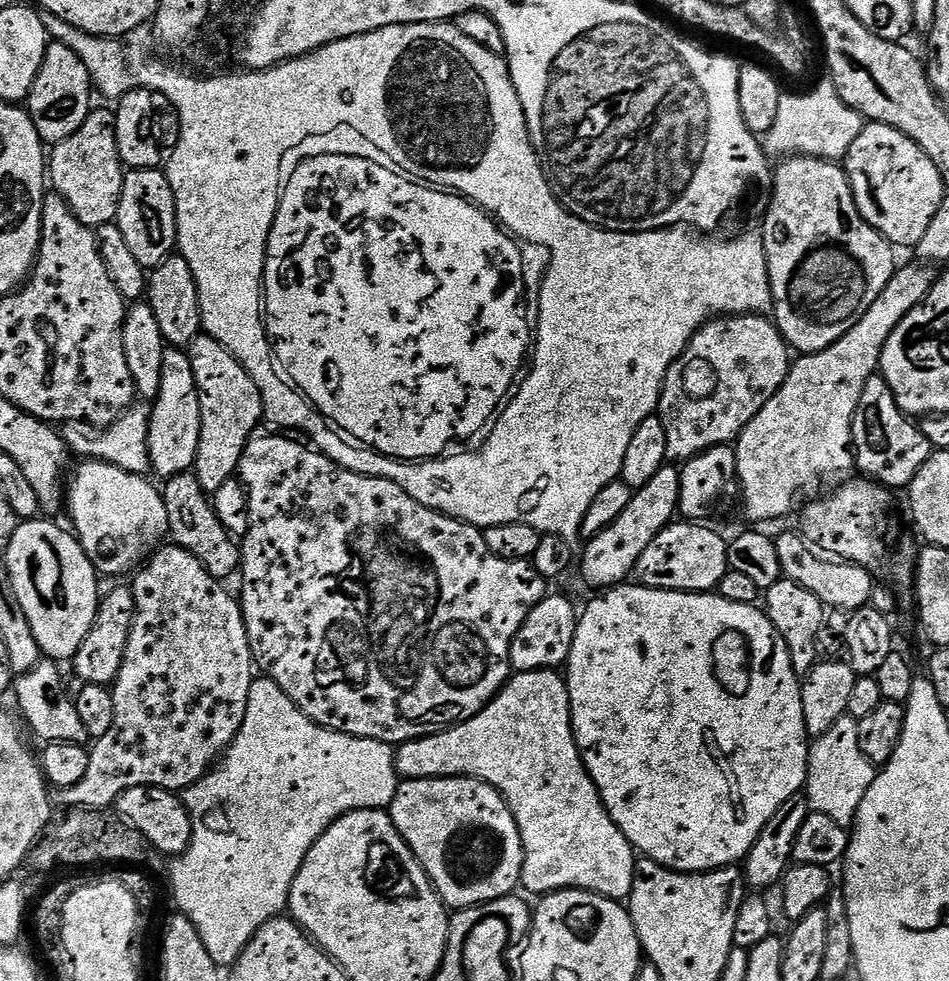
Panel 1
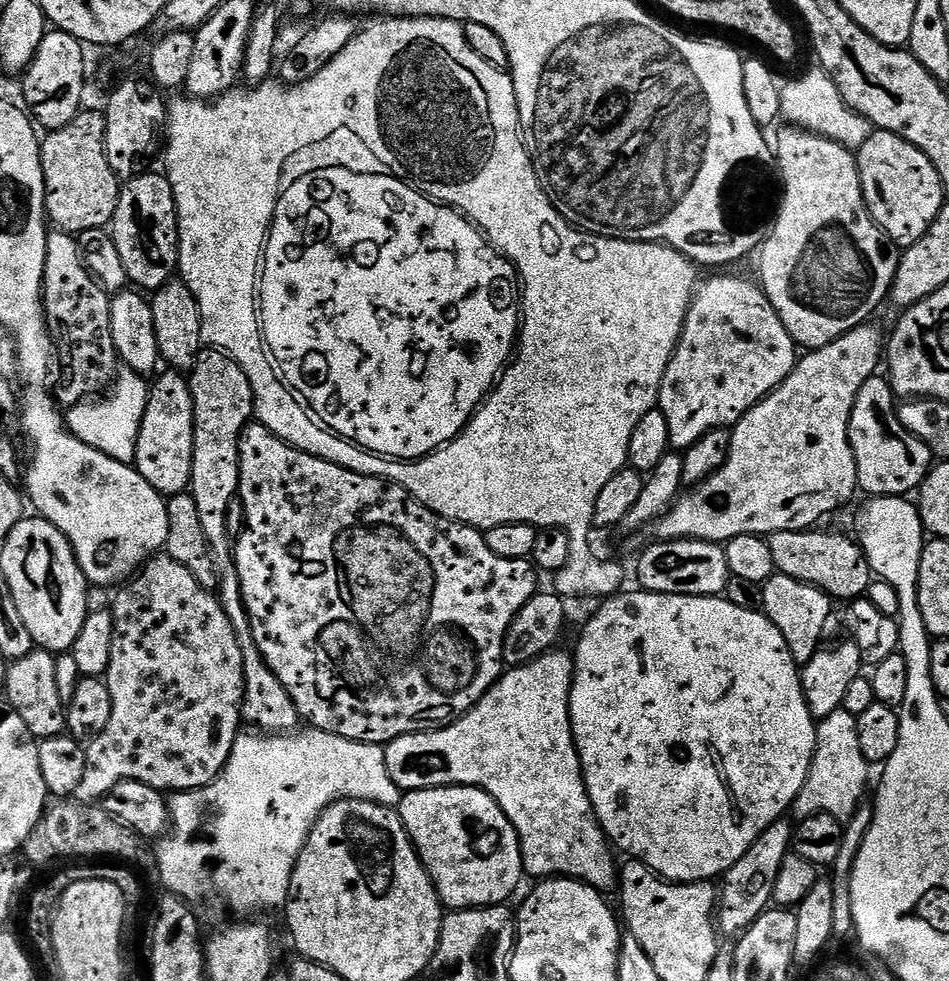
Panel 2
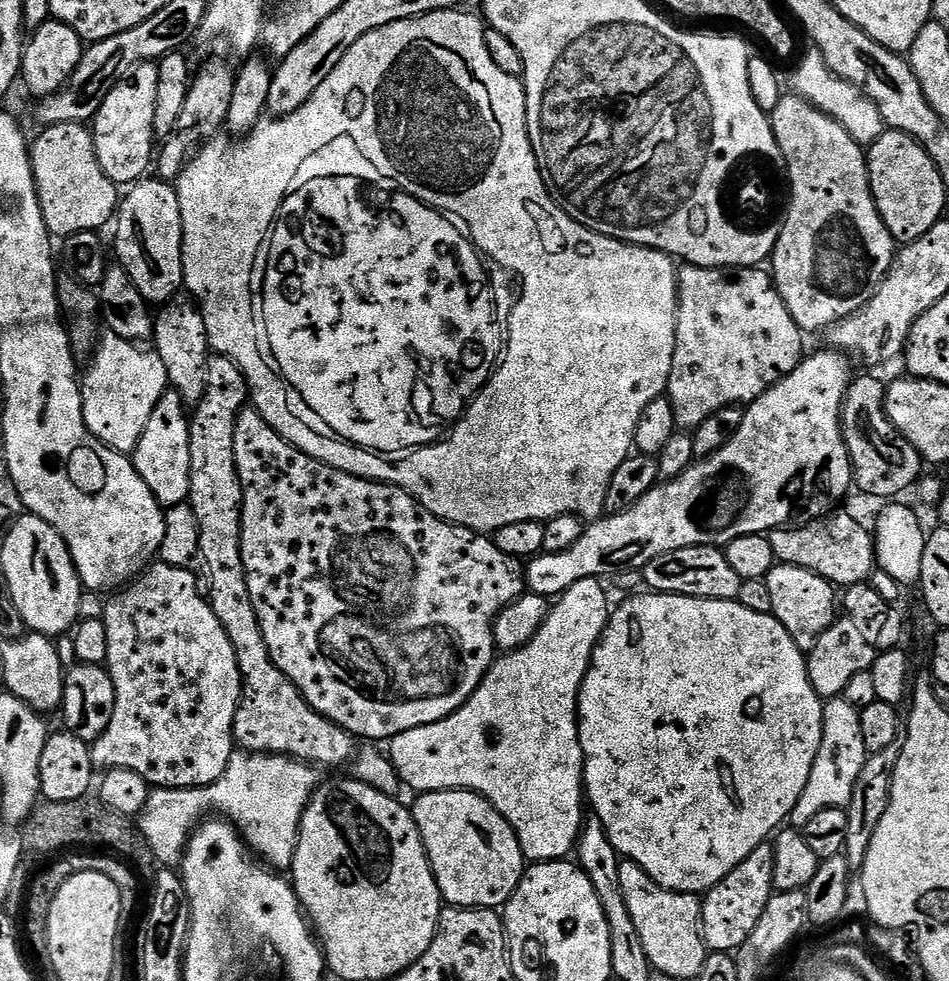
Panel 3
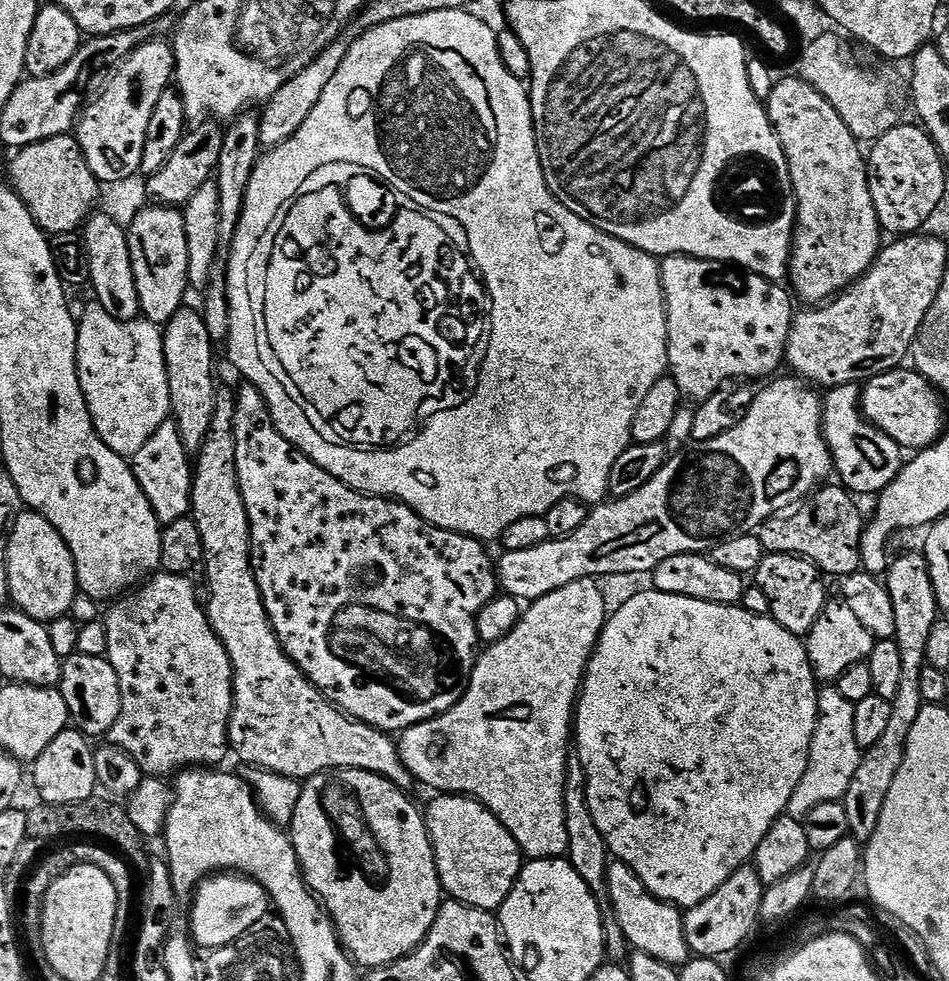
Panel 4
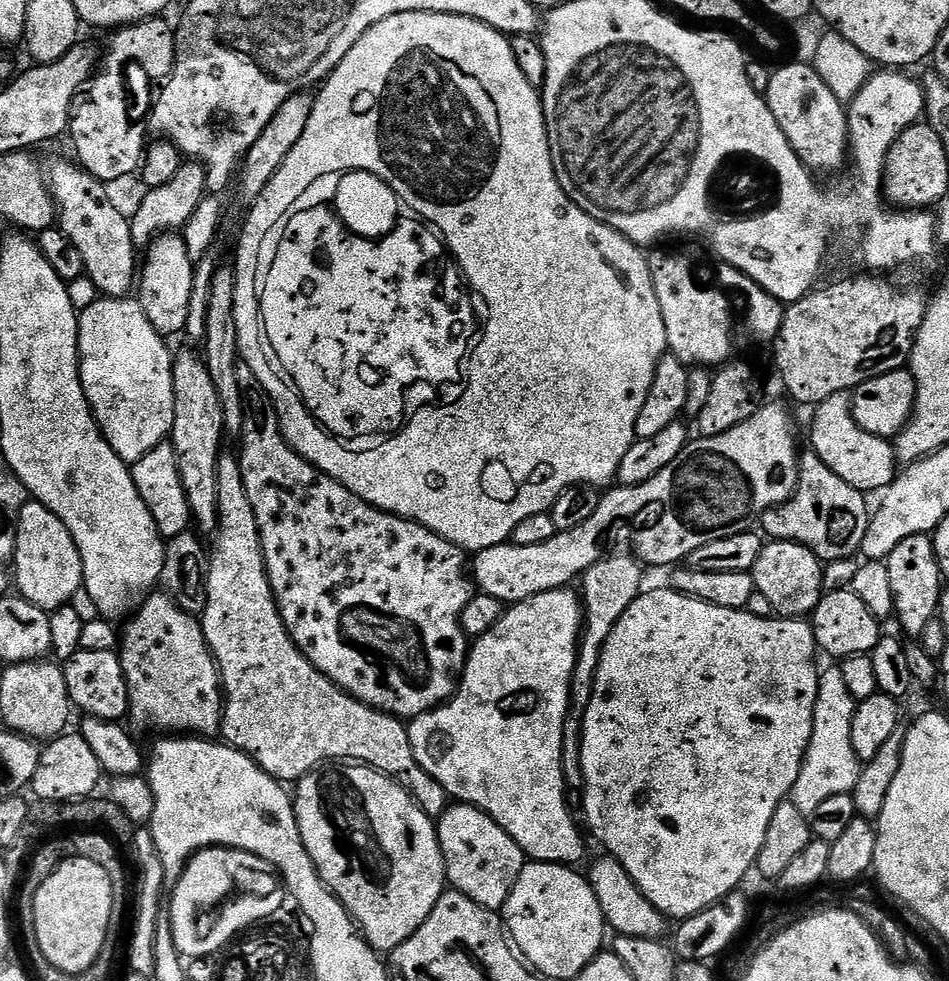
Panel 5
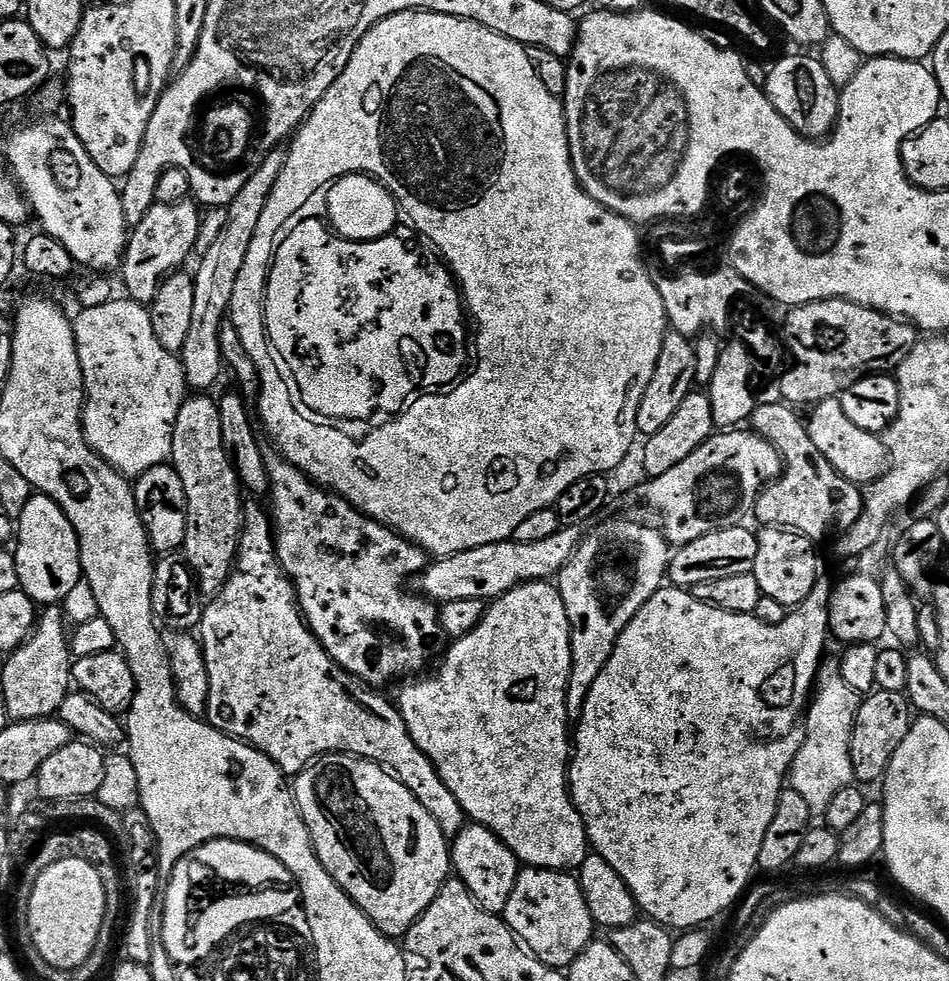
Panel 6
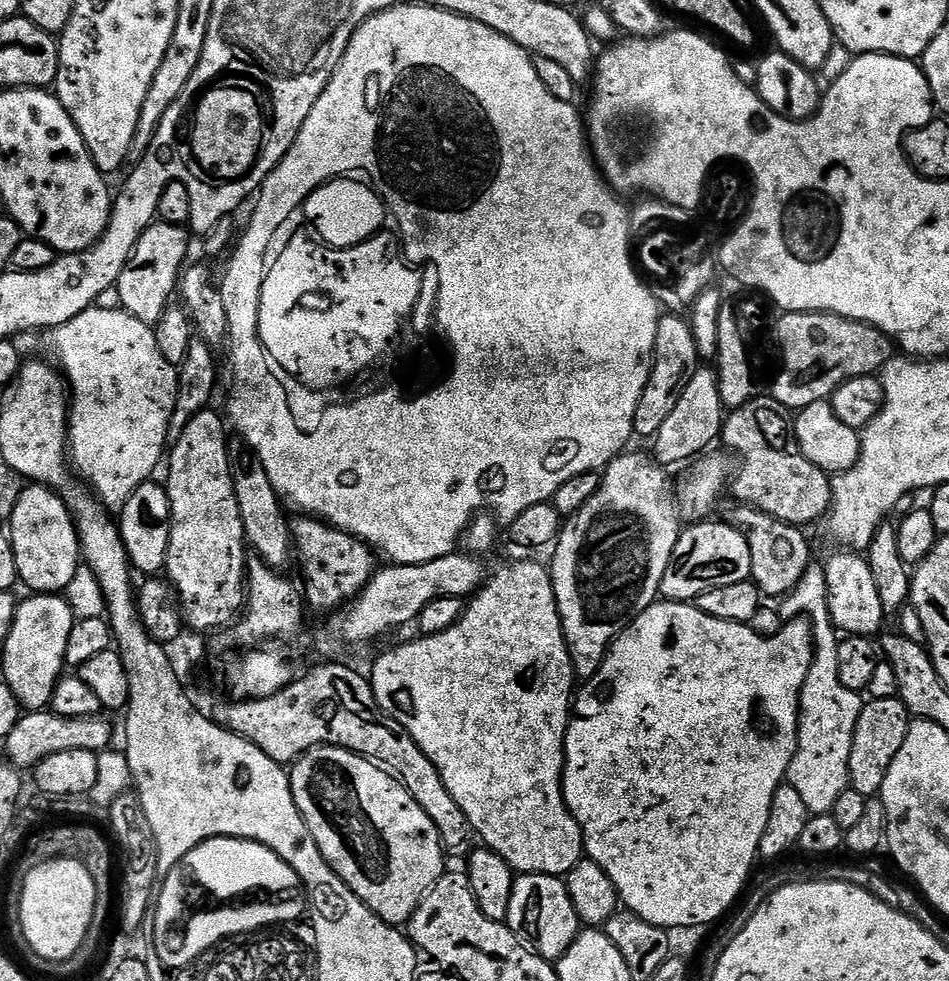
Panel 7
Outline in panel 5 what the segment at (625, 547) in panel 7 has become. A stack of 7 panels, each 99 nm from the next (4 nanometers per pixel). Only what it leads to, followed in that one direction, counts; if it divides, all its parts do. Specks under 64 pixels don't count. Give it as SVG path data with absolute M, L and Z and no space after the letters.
M605 554L598 563L590 566L590 570L586 570L582 577L584 623L580 633L580 646L576 650L576 665L572 675L572 693L568 699L566 722L562 722L562 770L564 771L565 785L569 789L580 790L584 787L584 775L582 774L584 711L592 697L592 687L604 643L606 638L610 638L618 618L622 618L622 614L626 614L626 610L636 601L642 591L640 583L644 580L643 570L645 571L645 569L642 567L641 561L631 554L623 555Z

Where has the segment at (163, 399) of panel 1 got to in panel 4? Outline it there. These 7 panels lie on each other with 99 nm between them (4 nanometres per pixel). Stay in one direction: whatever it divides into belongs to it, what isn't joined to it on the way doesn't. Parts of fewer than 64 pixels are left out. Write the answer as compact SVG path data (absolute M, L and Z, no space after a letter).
M169 418L165 424L158 426L158 430L154 430L150 442L146 442L146 446L142 446L142 450L138 450L138 454L131 457L130 467L134 478L138 482L138 486L142 490L142 494L146 494L146 498L150 502L150 506L154 510L154 514L161 526L183 520L191 513L194 464L190 459L190 453L184 448L184 443L178 434L178 426L175 420Z

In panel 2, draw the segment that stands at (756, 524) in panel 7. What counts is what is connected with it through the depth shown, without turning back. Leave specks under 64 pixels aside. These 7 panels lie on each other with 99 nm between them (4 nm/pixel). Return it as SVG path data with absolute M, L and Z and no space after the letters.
M779 574L772 575L763 585L763 590L764 615L770 622L774 622L774 626L778 626L782 638L786 638L786 646L790 646L790 654L796 659L797 665L808 664L810 658L814 658L814 654L822 647L820 639L824 636L824 627L827 626L834 607L832 597L821 588Z

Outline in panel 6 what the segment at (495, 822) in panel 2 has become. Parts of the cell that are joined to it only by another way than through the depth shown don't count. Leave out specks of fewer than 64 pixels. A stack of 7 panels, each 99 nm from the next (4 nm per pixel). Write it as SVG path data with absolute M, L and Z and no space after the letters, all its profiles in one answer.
M471 822L465 823L462 831L456 833L450 844L450 851L455 875L467 886L480 907L493 914L503 913L522 871L516 855L490 829Z

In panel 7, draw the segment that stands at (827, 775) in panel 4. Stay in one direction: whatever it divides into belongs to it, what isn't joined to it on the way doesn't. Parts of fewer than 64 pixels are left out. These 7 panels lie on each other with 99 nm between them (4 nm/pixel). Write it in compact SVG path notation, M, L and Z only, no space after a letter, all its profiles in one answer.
M809 563L806 574L793 592L783 597L779 605L780 615L785 618L807 617L812 621L812 665L806 674L806 682L800 691L800 729L796 753L788 767L787 783L798 790L806 810L814 816L831 813L834 802L850 787L850 746L854 742L854 726L858 726L858 714L864 709L861 693L846 690L842 678L838 678L838 646L841 637L832 622L828 609L828 587L824 564Z

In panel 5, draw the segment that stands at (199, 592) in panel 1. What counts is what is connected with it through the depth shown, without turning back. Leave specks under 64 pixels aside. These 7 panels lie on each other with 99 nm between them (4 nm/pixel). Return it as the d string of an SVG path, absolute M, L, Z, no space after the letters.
M167 594L156 595L149 595L123 625L124 632L122 628L122 647L118 655L128 683L128 710L133 724L131 727L137 733L144 732L147 728L157 728L160 734L215 737L220 732L222 719L222 685L220 669L208 649L201 621L193 613L183 612L173 597Z

